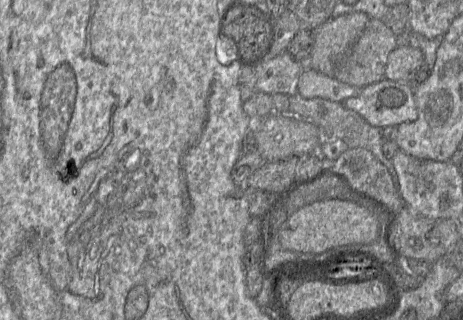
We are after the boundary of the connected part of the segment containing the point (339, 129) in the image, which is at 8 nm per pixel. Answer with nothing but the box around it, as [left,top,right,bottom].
[289,93,399,191]

